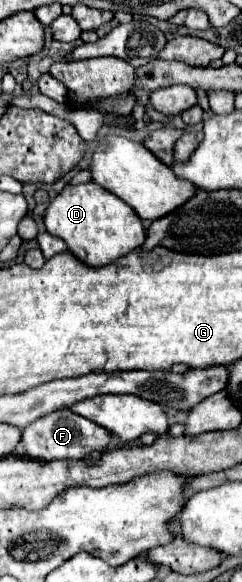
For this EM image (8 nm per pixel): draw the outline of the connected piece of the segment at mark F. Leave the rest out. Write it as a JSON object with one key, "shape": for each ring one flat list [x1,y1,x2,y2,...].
{"shape":[[58,410,50,412,36,422,28,424,22,430,22,448,24,456,30,460,40,460,40,462,52,462,52,460,82,460,88,452,92,450,102,450,110,440,110,432,106,432,102,426,90,422,84,416,78,416,72,410]]}

